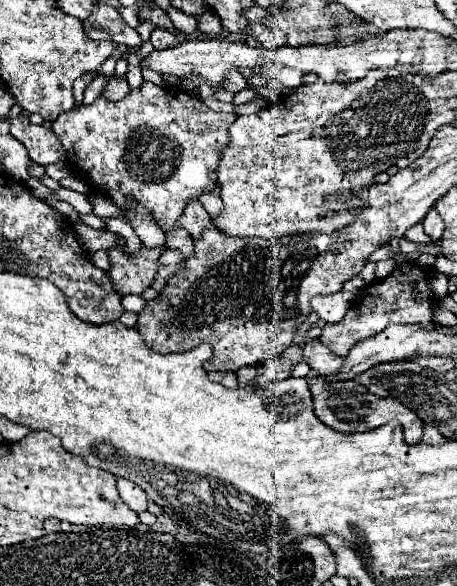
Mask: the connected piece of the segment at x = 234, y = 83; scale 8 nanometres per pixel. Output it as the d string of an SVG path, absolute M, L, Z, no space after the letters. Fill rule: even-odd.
M234 71L234 75L230 75L230 79L224 79L224 81L222 81L222 87L224 87L226 91L238 93L238 91L246 89L246 87L248 87L248 83L246 83L246 79L244 79L240 73L236 73L236 71Z

